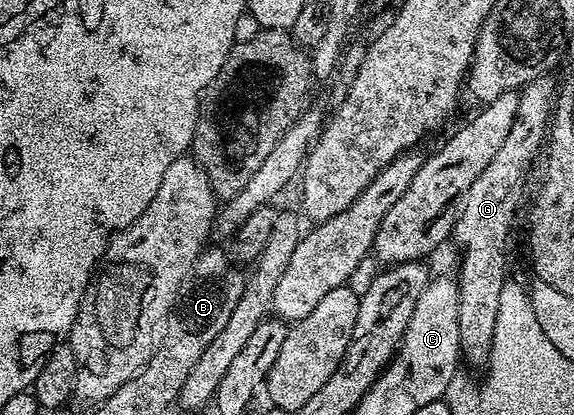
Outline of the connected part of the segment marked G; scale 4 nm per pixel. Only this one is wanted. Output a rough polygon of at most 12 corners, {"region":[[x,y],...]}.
{"region":[[554,75],[457,208],[462,359],[491,357],[507,239],[557,99]]}

